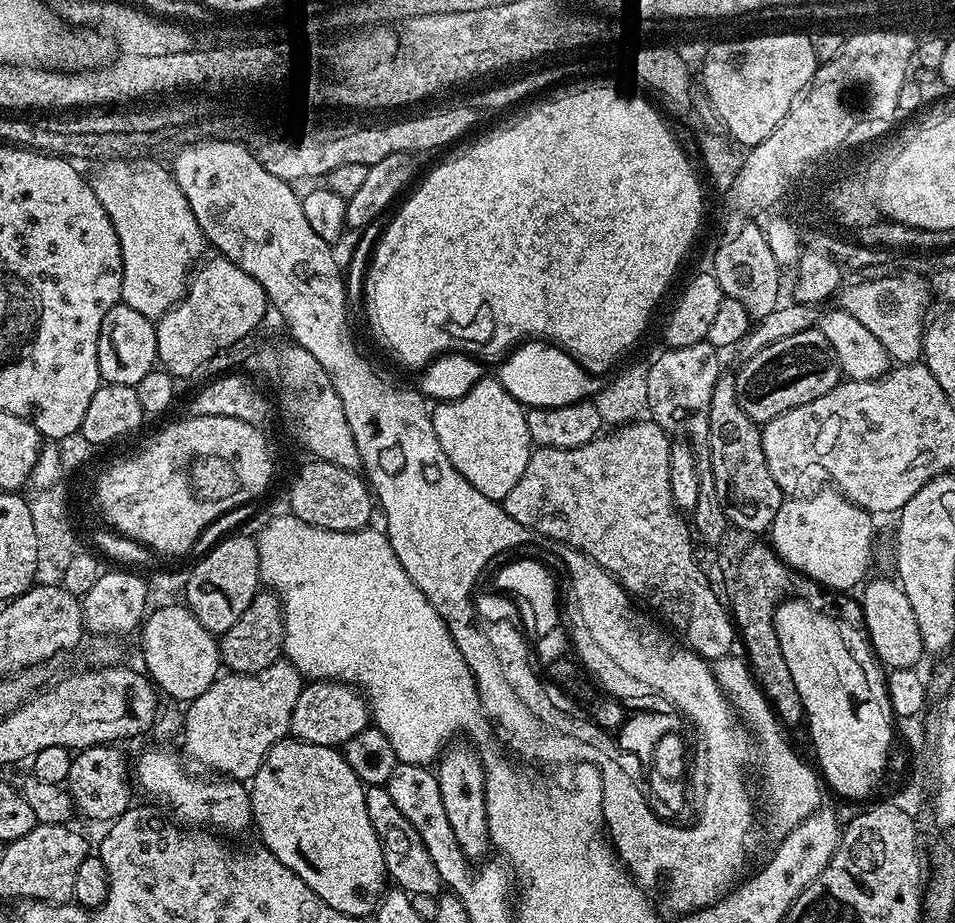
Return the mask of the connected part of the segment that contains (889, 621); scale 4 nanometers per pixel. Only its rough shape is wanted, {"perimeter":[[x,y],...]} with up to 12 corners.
{"perimeter":[[869,579],[858,596],[885,669],[926,656],[910,598],[895,579]]}

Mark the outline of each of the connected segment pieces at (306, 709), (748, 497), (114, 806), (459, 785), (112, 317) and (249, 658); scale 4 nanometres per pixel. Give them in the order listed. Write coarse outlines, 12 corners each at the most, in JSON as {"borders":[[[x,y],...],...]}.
{"borders":[[[338,680],[305,683],[291,735],[339,749],[369,724],[368,702]],[[735,375],[710,398],[710,466],[729,525],[771,529],[786,499]],[[115,743],[73,755],[75,811],[111,822],[133,807],[130,760]],[[449,743],[434,768],[462,854],[490,852],[485,761]],[[128,304],[102,318],[101,381],[135,388],[157,367],[155,323]],[[271,590],[219,637],[220,663],[257,676],[284,656],[284,606]]]}

